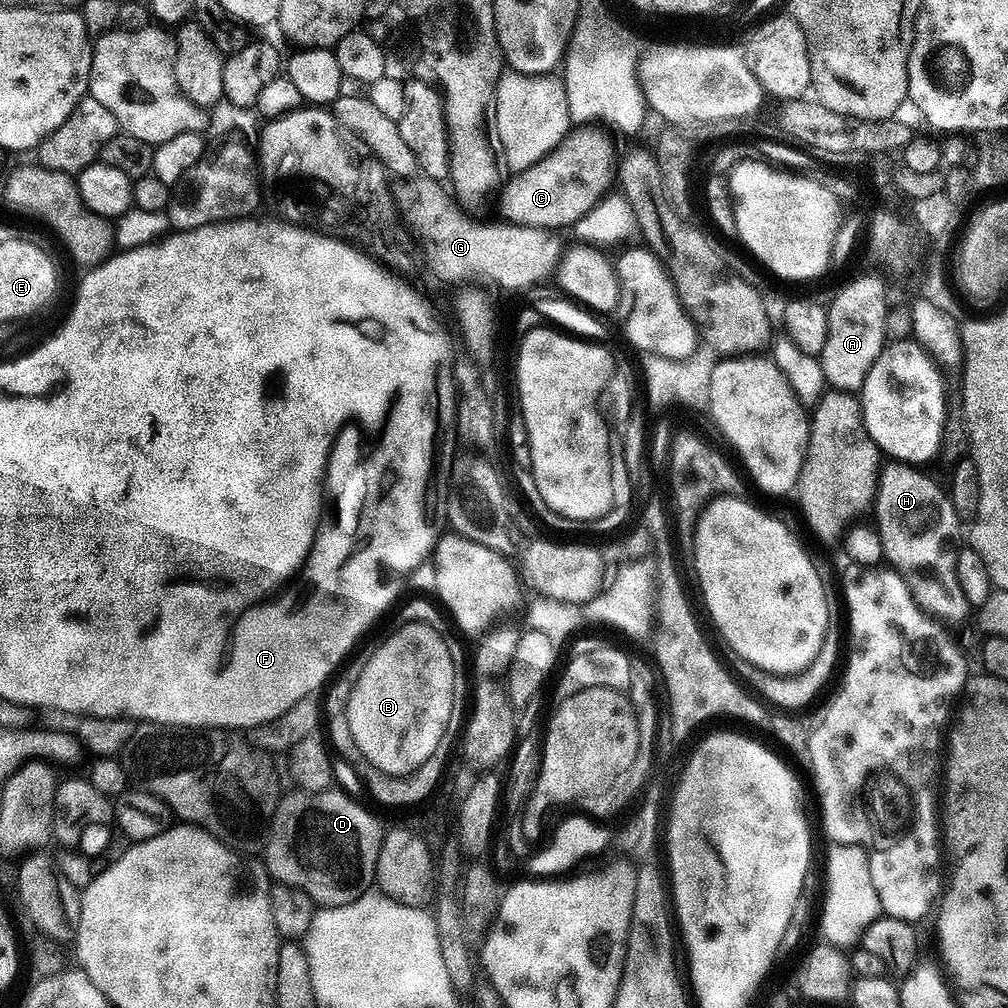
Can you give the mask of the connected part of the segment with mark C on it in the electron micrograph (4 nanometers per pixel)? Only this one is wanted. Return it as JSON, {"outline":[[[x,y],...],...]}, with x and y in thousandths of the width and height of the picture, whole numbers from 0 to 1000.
{"outline":[[[571,125],[564,130],[560,139],[548,150],[542,153],[530,165],[511,172],[508,180],[499,184],[496,194],[496,206],[503,217],[510,222],[519,222],[521,226],[543,226],[553,228],[567,224],[575,218],[586,206],[599,197],[603,187],[609,183],[609,172],[613,167],[613,150],[607,144],[600,128],[595,125]]]}

